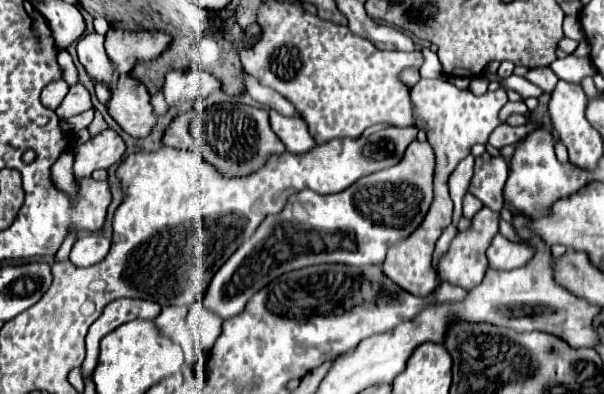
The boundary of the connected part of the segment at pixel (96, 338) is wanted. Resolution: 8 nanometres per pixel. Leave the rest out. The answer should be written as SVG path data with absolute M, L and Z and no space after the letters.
M116 299L104 307L104 313L90 325L86 335L86 357L82 363L82 373L92 375L98 359L98 343L104 335L114 331L118 325L134 319L156 319L160 305L144 299Z

